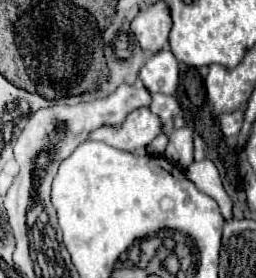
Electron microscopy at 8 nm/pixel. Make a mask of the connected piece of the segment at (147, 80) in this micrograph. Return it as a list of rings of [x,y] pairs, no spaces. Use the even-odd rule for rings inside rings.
[[[170,47],[152,53],[140,69],[140,79],[150,93],[174,95],[178,85],[178,61]]]

